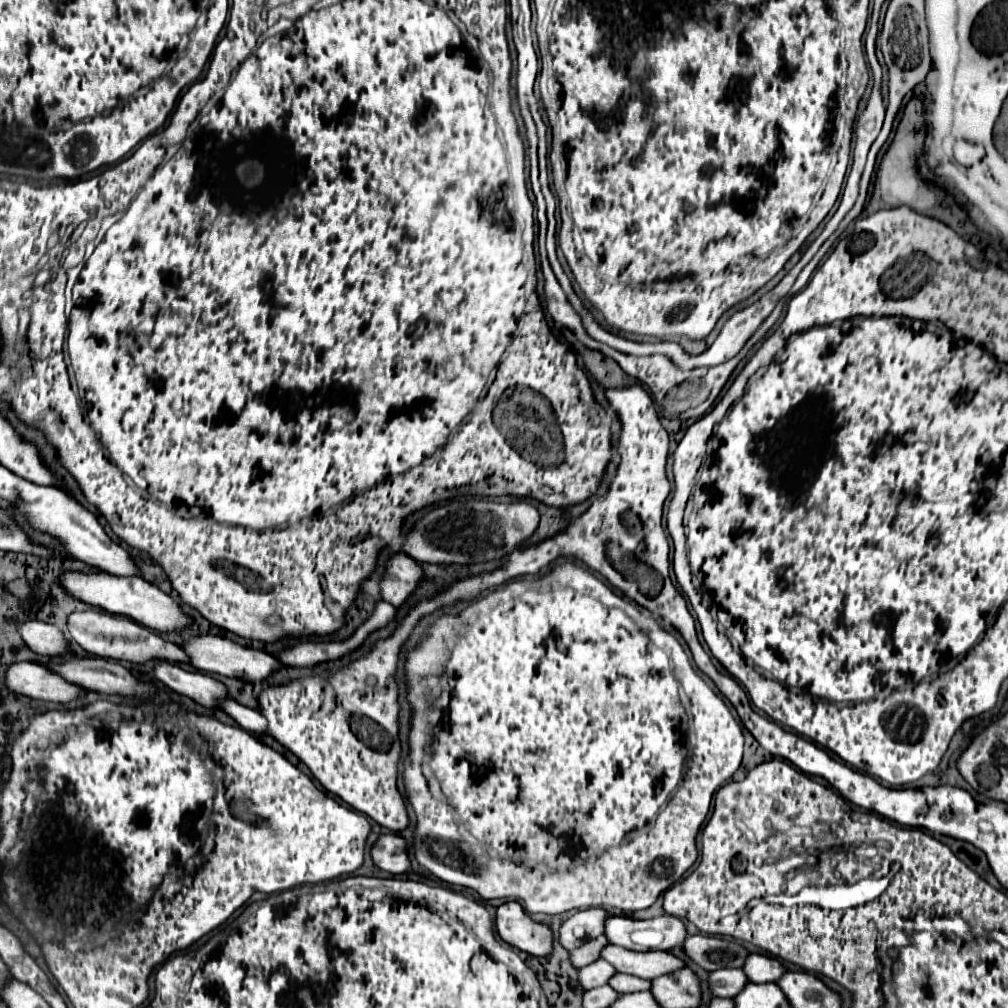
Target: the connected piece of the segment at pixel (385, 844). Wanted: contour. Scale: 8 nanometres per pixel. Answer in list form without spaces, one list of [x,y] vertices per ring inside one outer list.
[[[380,834],[370,850],[372,862],[390,874],[404,874],[410,868],[406,842],[398,834]]]

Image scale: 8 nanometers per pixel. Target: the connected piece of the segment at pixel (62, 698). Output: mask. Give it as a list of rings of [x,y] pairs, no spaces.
[[[36,662],[10,664],[4,672],[4,686],[14,694],[62,704],[76,700],[82,694],[82,688],[70,686],[70,682],[58,678],[58,674],[50,674],[50,670]]]

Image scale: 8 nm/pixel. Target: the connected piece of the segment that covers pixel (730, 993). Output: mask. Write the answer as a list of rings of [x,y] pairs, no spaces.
[[[714,970],[708,974],[708,988],[712,996],[734,998],[742,986],[746,986],[746,976],[742,970]]]

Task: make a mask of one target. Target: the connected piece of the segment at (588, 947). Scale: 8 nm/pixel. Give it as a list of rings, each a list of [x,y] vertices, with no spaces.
[[[598,936],[598,938],[594,938],[594,940],[584,942],[584,944],[578,946],[576,950],[572,950],[572,952],[570,952],[570,962],[572,962],[572,966],[582,968],[582,966],[594,962],[594,960],[598,958],[598,950],[600,950],[604,944],[608,944],[606,938],[604,938],[604,936]]]

